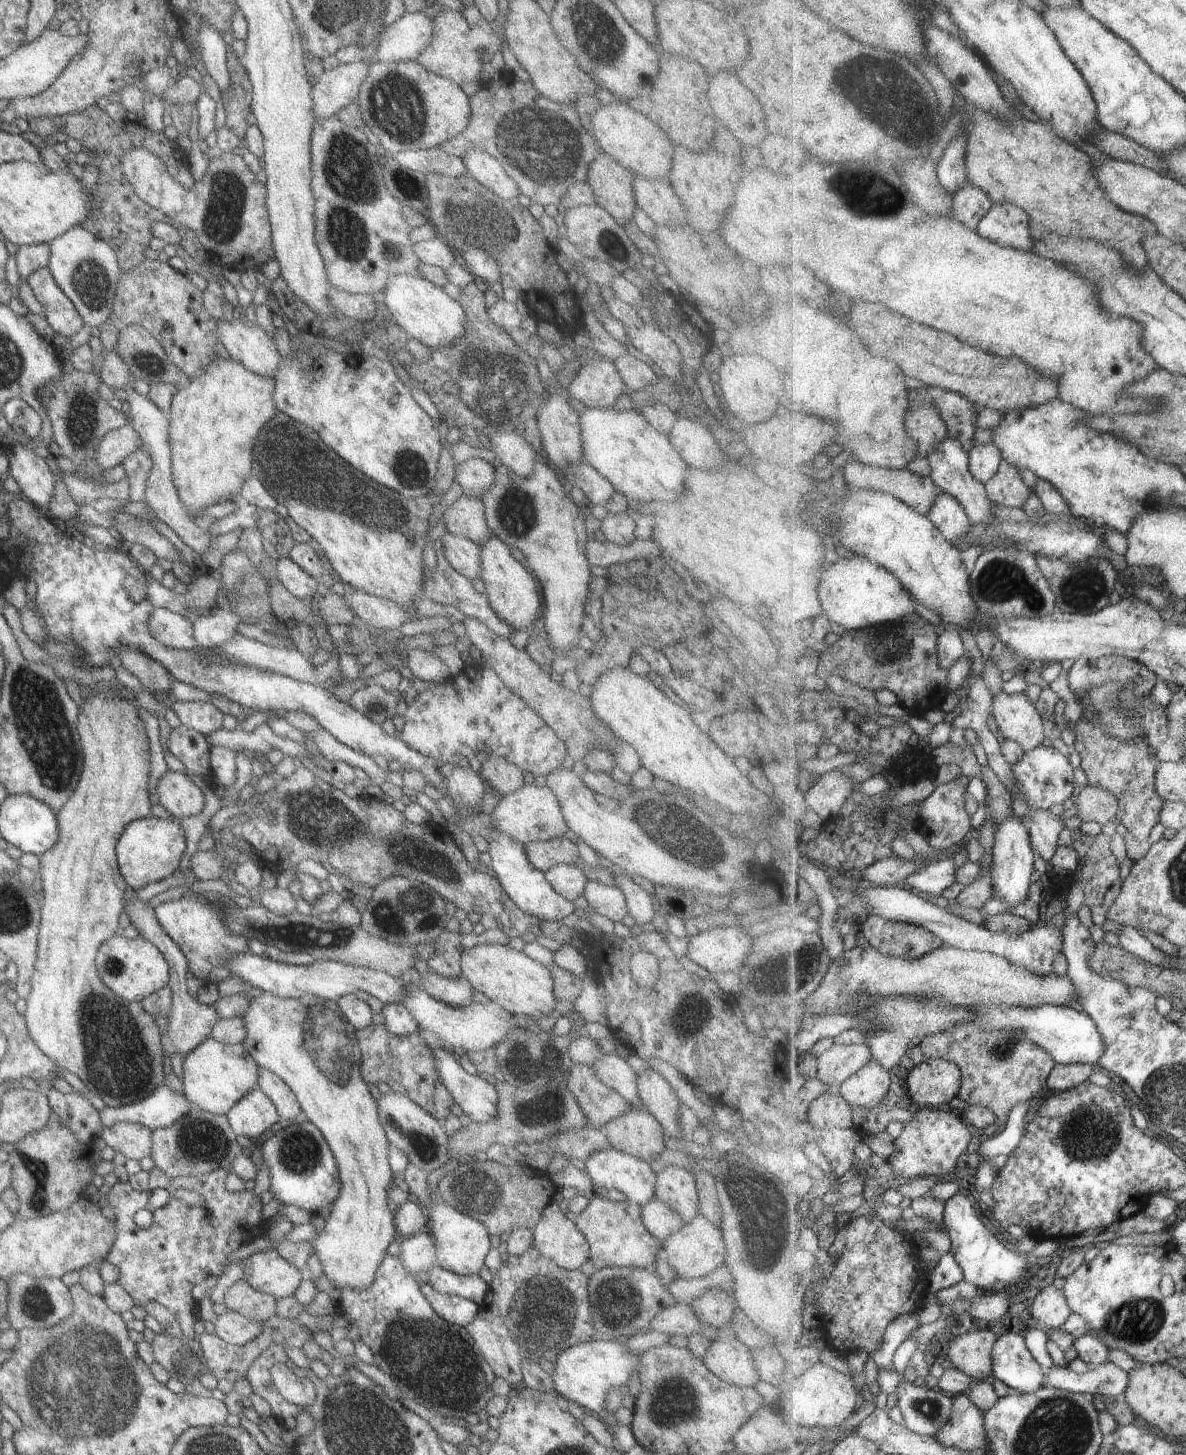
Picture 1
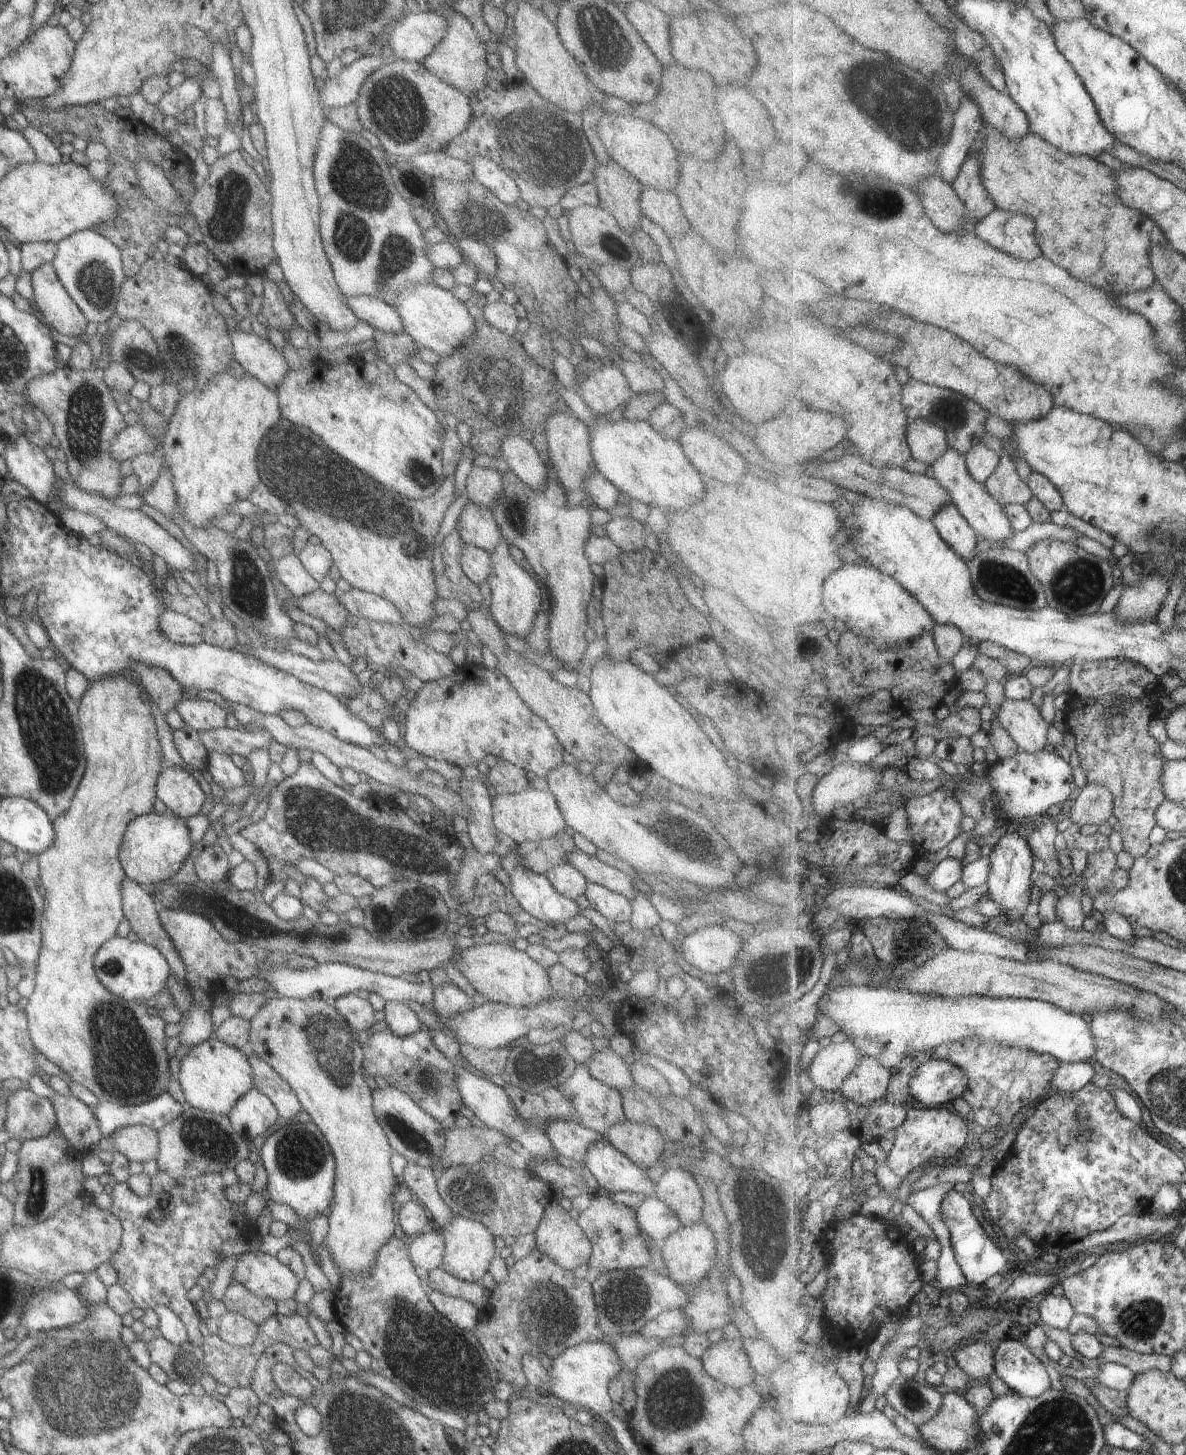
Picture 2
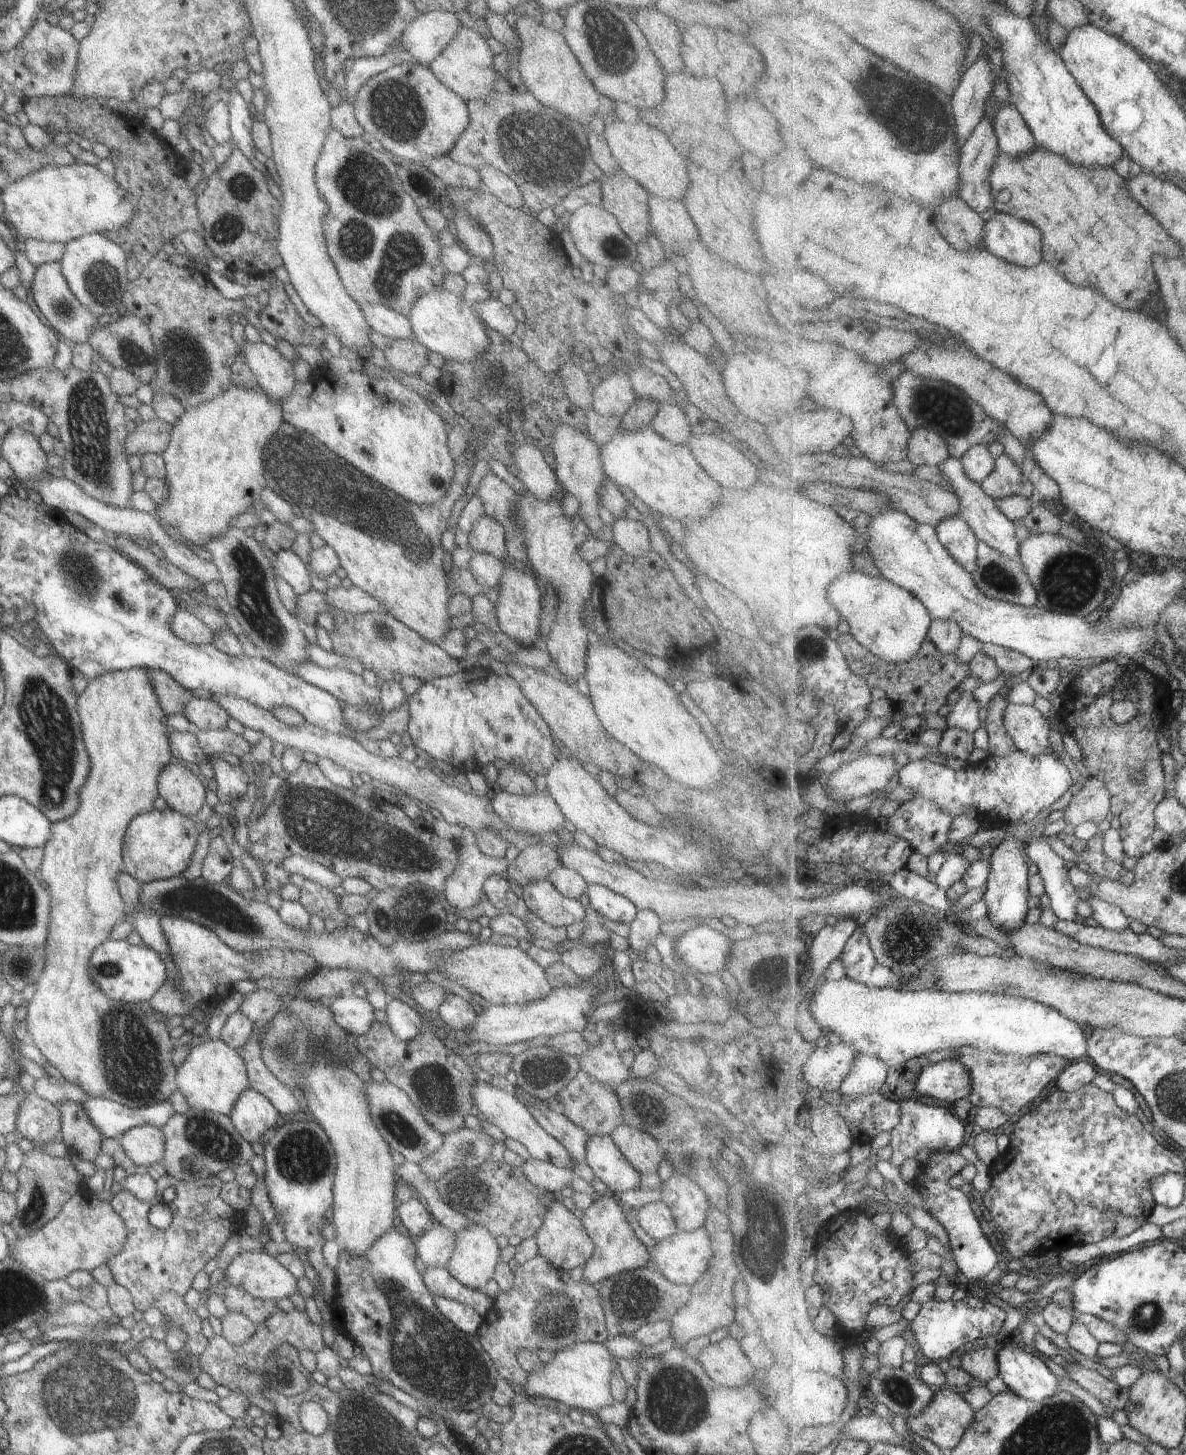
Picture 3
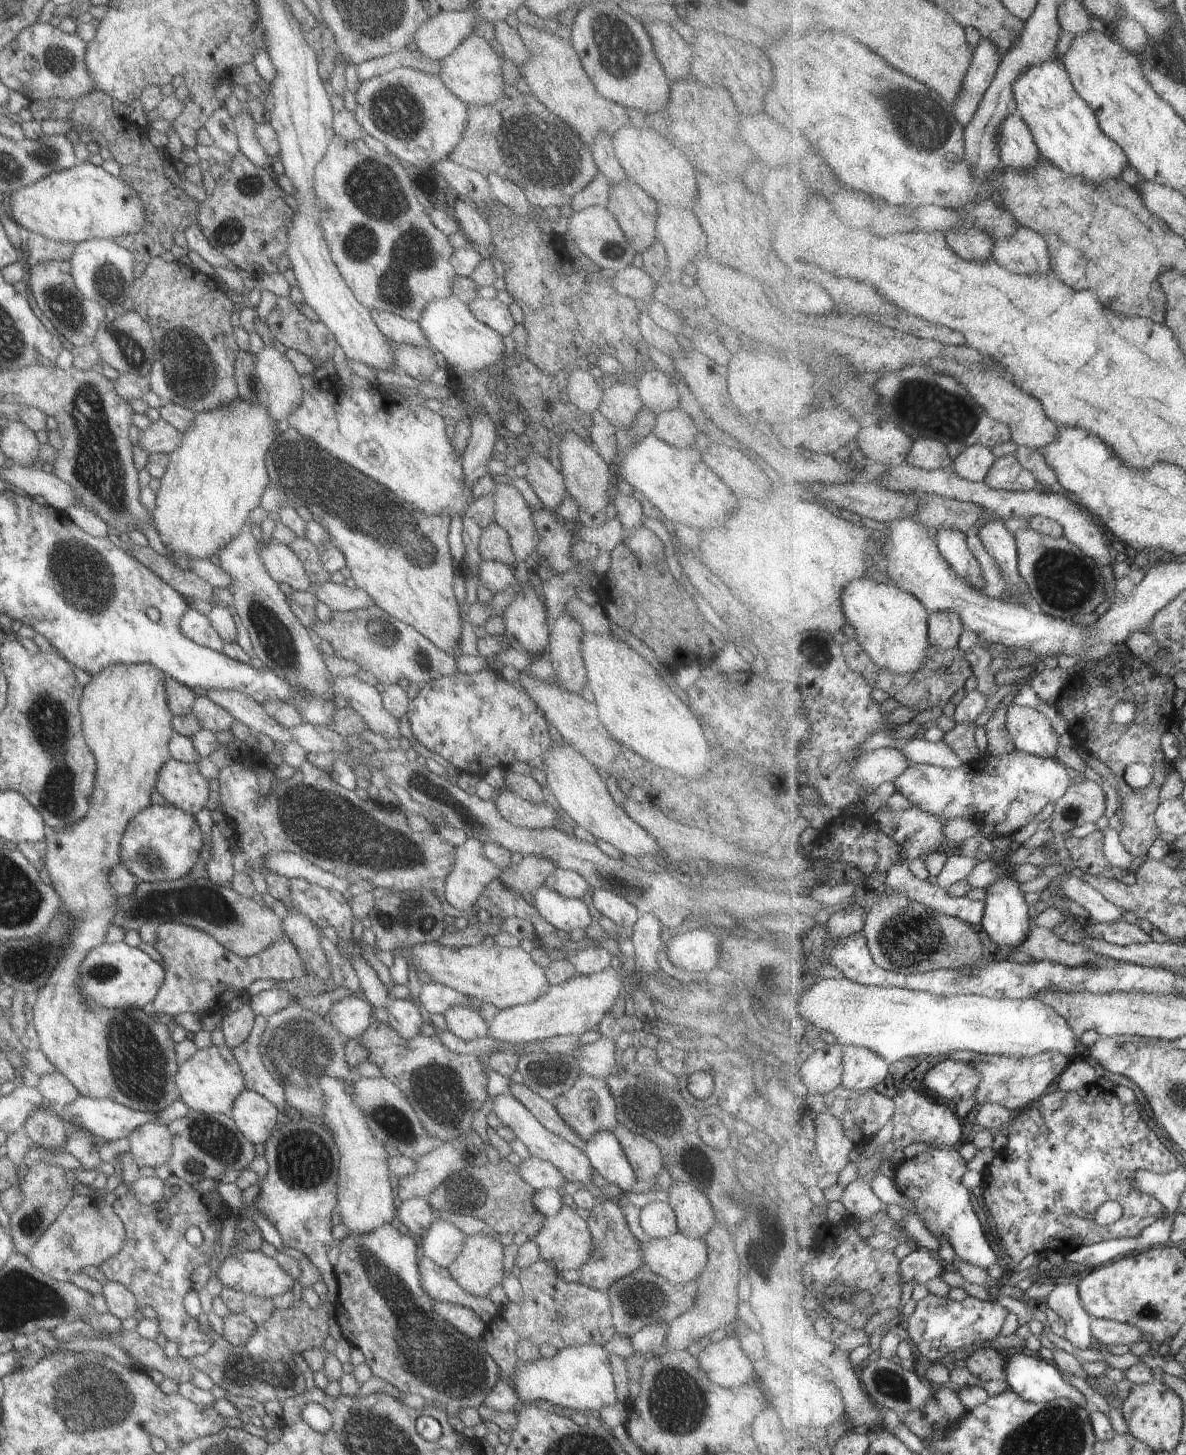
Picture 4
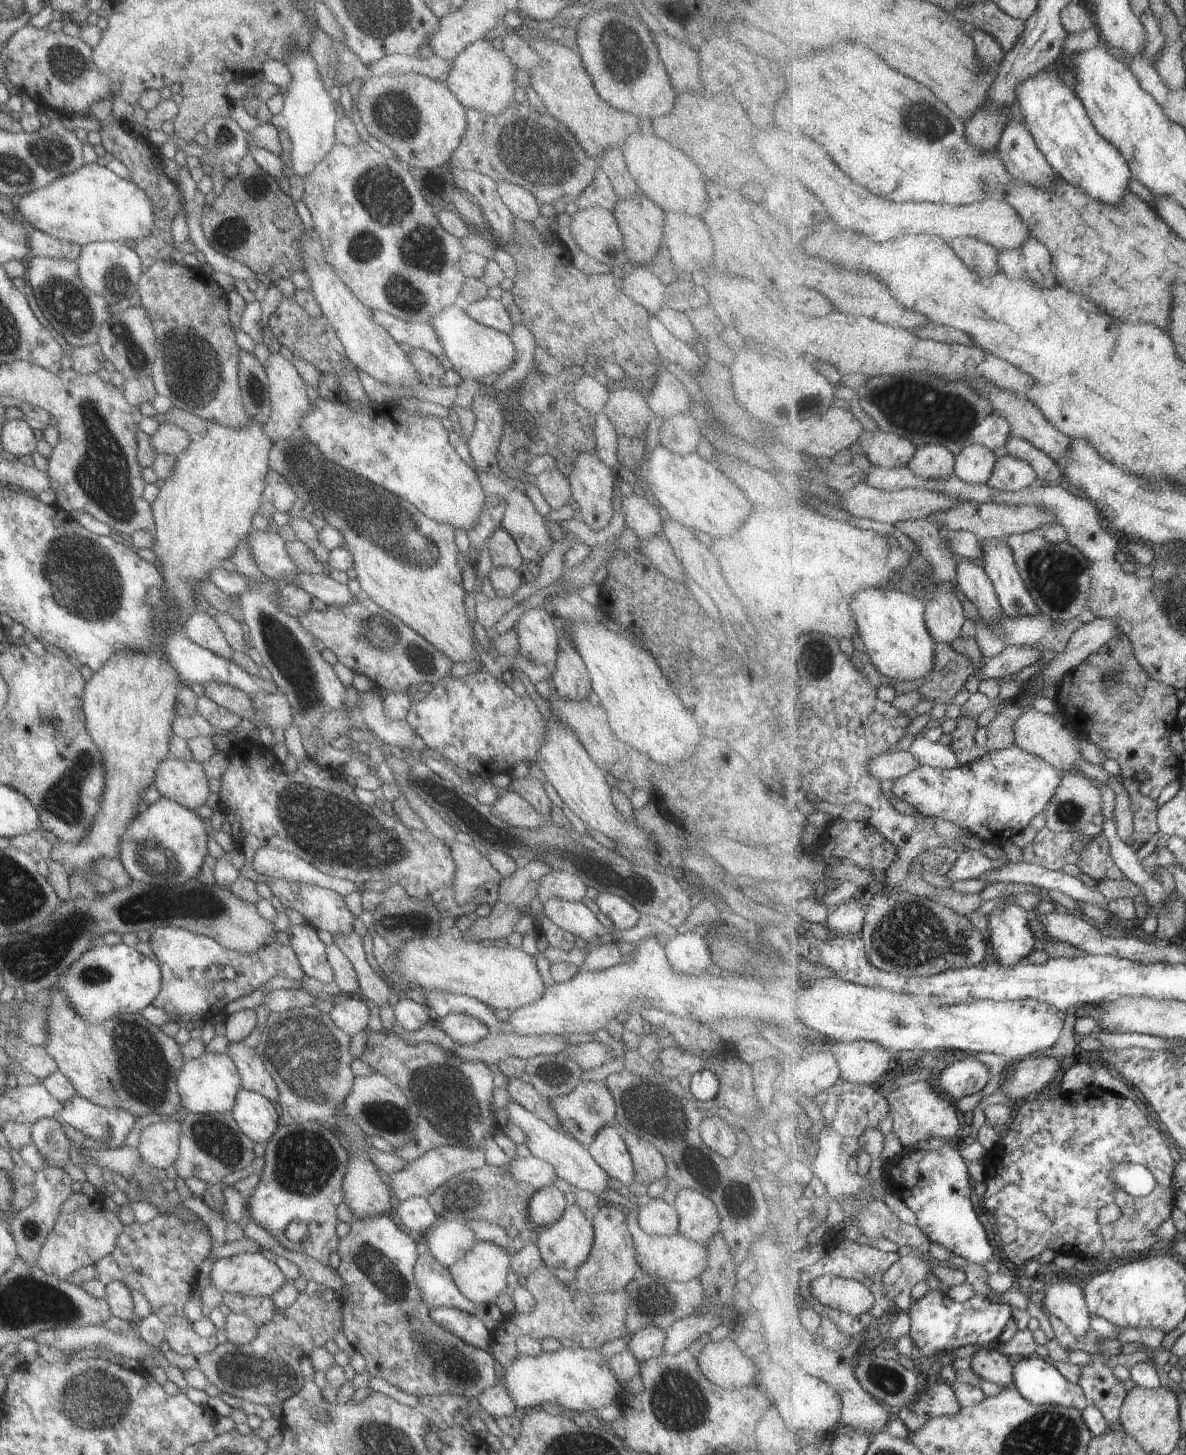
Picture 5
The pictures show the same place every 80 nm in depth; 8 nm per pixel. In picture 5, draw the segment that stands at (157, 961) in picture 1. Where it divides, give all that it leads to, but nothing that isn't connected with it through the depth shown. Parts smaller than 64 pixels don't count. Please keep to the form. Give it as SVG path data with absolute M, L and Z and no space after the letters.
M123 943L115 945L96 944L89 947L77 960L74 960L58 977L55 986L61 988L66 1001L83 1020L93 1024L107 1021L114 1015L122 1014L128 1017L131 1013L139 1013L145 1006L151 1004L161 986L160 968L153 958L144 957L134 946Z

